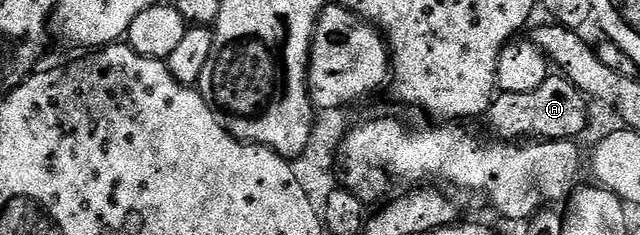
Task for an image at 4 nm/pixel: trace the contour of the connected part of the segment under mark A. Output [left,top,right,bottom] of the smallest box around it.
[486,76,589,142]

